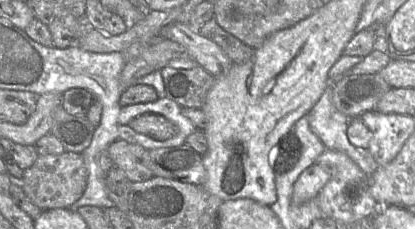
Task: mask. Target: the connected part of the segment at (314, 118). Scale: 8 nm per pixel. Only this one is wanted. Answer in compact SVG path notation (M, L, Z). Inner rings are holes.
M327 86L316 104L308 112L311 131L322 141L326 149L345 153L368 176L378 167L367 150L353 146L347 138L349 119L333 105L333 87Z

